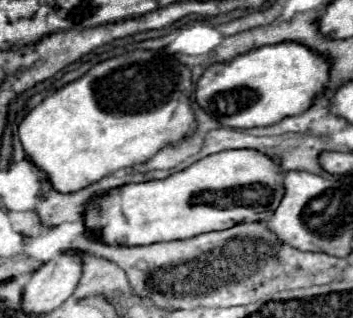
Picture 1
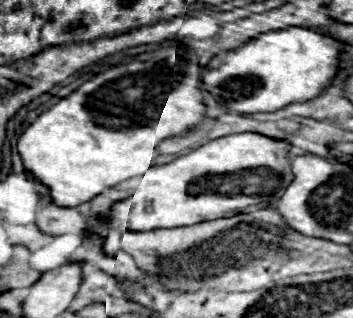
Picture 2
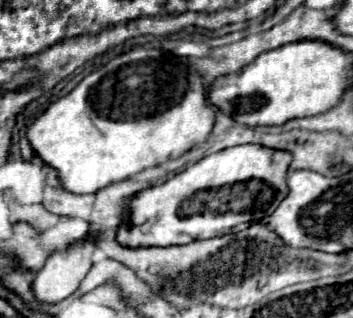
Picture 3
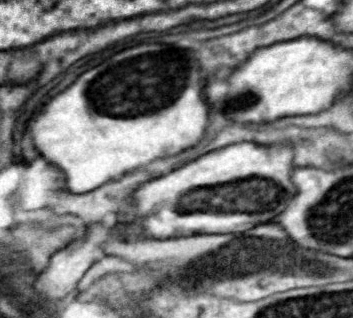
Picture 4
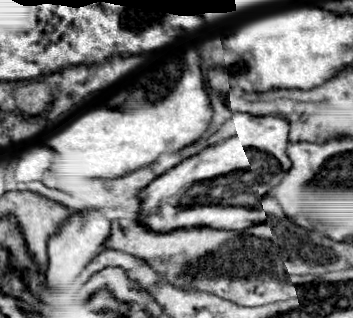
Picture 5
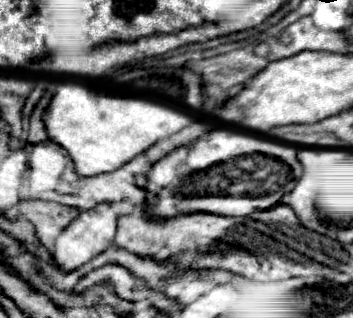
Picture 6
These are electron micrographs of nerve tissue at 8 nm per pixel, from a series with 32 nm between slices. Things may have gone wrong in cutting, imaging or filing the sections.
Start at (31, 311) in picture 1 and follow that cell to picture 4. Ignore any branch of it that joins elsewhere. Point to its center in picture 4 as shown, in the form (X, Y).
(68, 267)

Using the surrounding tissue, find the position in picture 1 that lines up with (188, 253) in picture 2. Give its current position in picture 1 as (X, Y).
(184, 267)

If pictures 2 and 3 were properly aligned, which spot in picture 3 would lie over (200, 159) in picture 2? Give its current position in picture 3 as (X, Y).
(197, 175)

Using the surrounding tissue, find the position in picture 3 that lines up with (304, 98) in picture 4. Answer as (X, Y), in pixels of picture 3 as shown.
(312, 99)

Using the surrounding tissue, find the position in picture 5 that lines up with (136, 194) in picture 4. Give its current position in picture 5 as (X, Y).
(138, 191)

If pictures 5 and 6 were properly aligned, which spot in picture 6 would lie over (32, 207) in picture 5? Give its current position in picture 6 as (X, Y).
(43, 216)

